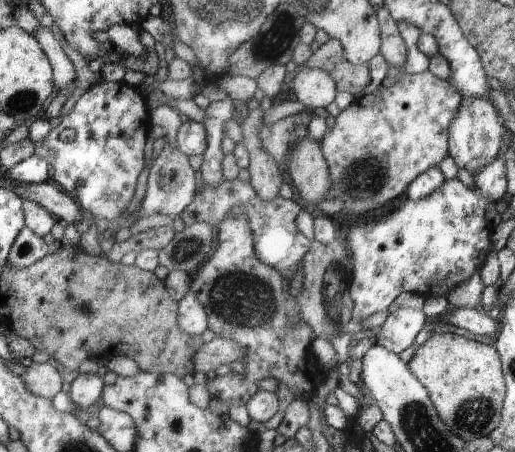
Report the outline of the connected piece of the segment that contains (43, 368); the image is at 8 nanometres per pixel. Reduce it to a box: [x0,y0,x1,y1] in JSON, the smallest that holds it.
[23,363,64,398]

